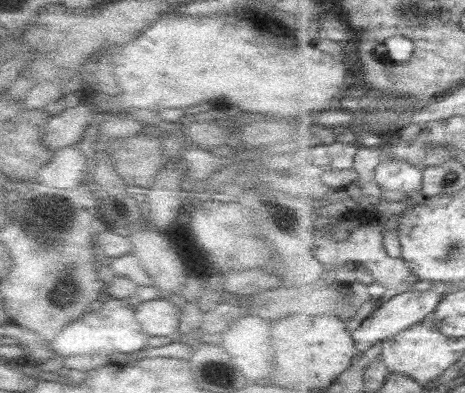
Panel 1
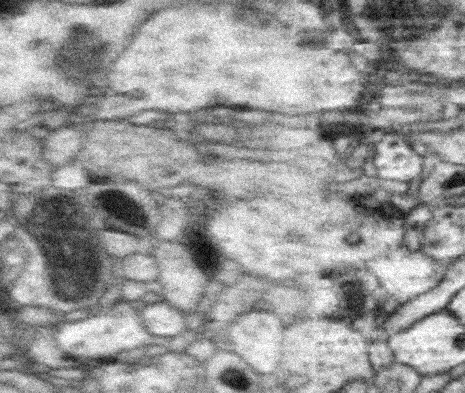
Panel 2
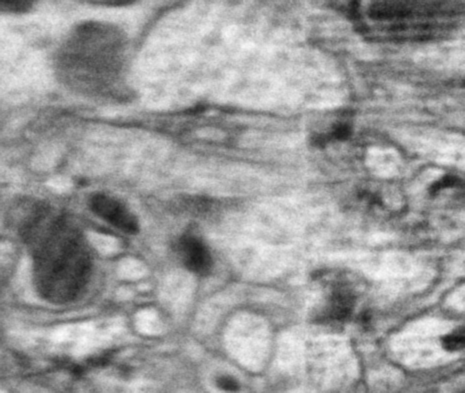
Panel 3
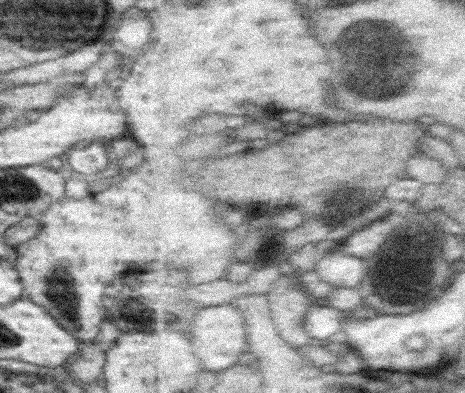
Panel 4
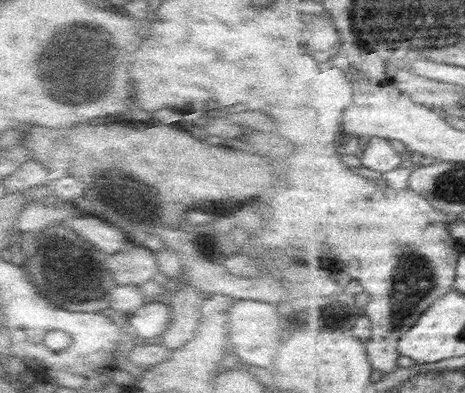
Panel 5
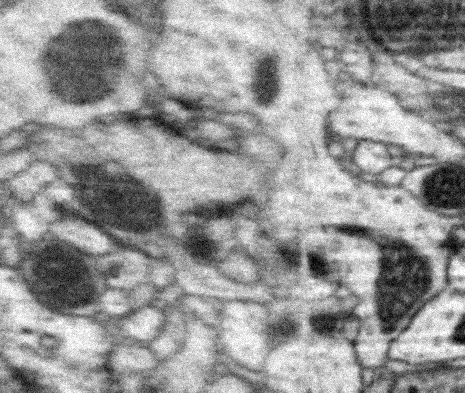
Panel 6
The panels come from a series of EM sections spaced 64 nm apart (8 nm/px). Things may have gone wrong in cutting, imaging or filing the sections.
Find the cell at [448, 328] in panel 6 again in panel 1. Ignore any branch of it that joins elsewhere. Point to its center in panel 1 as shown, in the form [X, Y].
[423, 353]

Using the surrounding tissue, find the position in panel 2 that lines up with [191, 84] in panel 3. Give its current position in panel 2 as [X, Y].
[201, 83]

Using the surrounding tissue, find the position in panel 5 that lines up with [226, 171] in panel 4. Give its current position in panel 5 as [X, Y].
[247, 168]

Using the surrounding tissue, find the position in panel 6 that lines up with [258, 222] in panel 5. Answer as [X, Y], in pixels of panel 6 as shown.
[249, 225]

